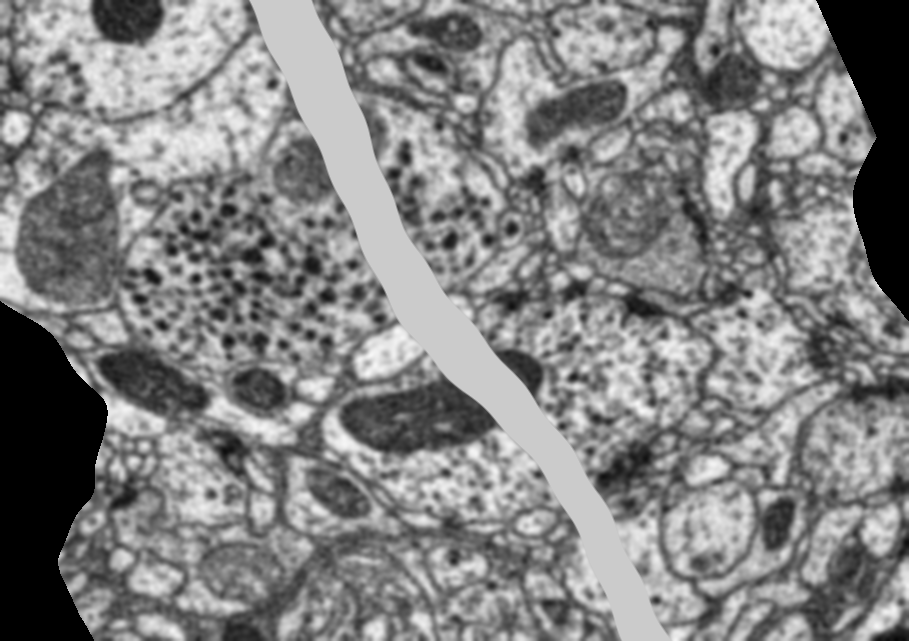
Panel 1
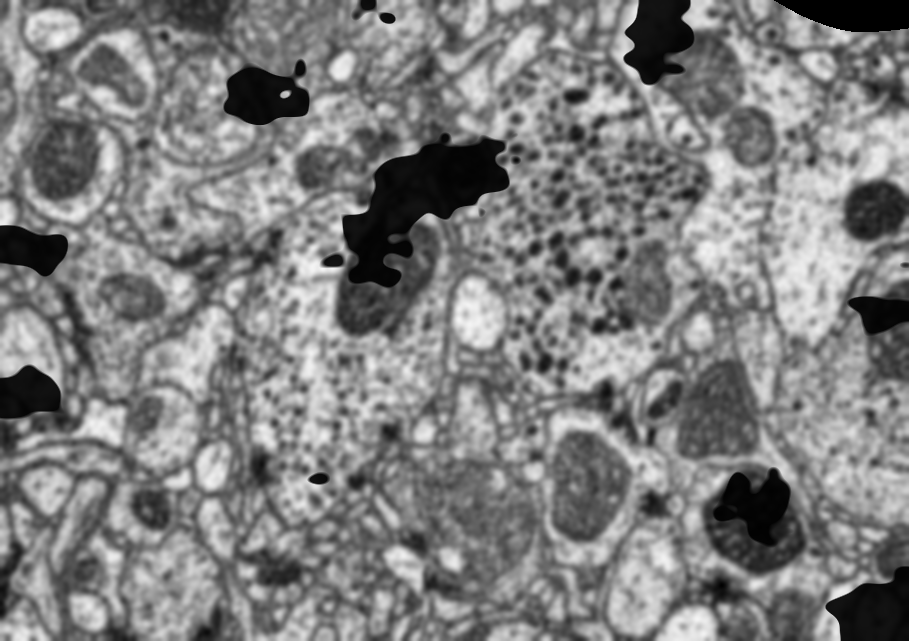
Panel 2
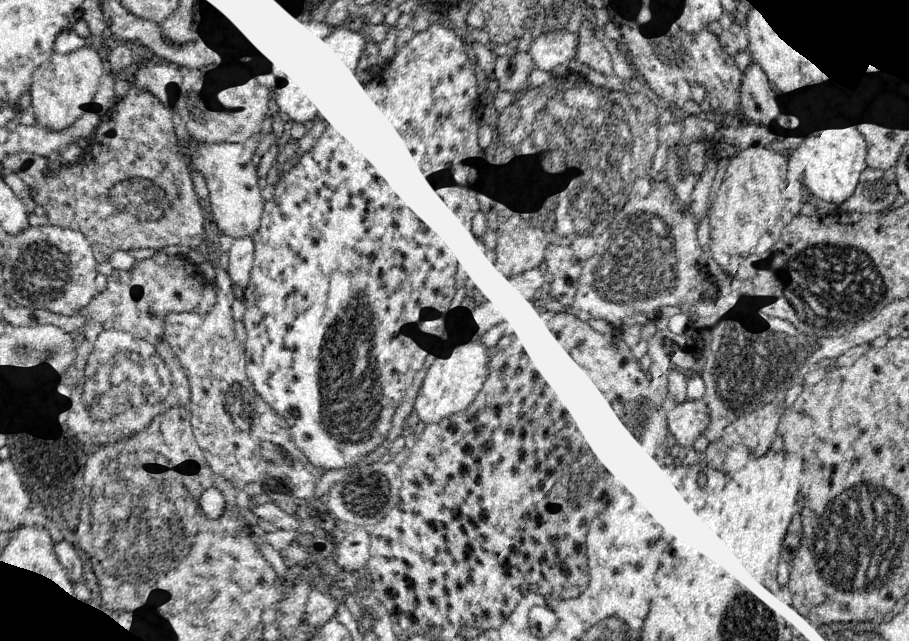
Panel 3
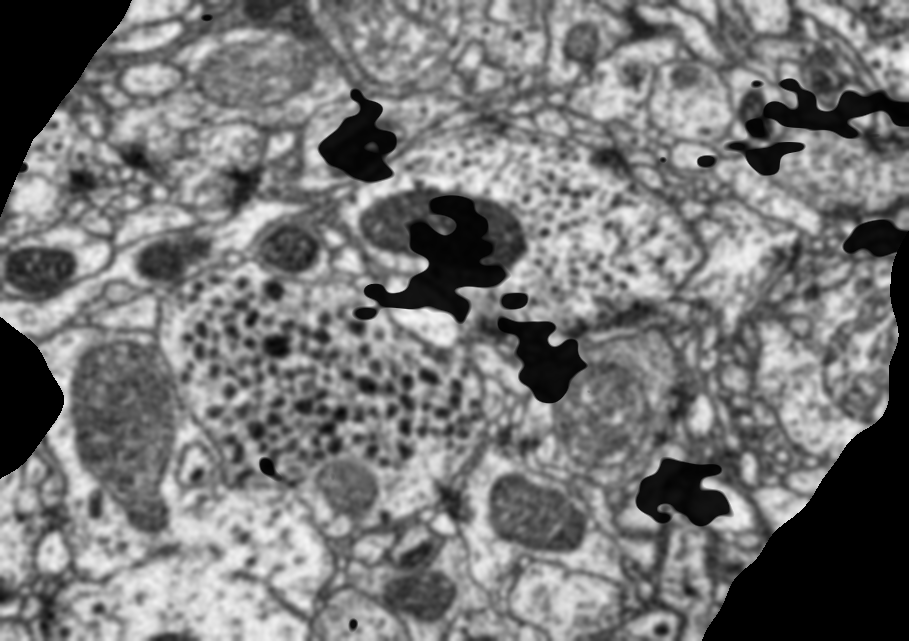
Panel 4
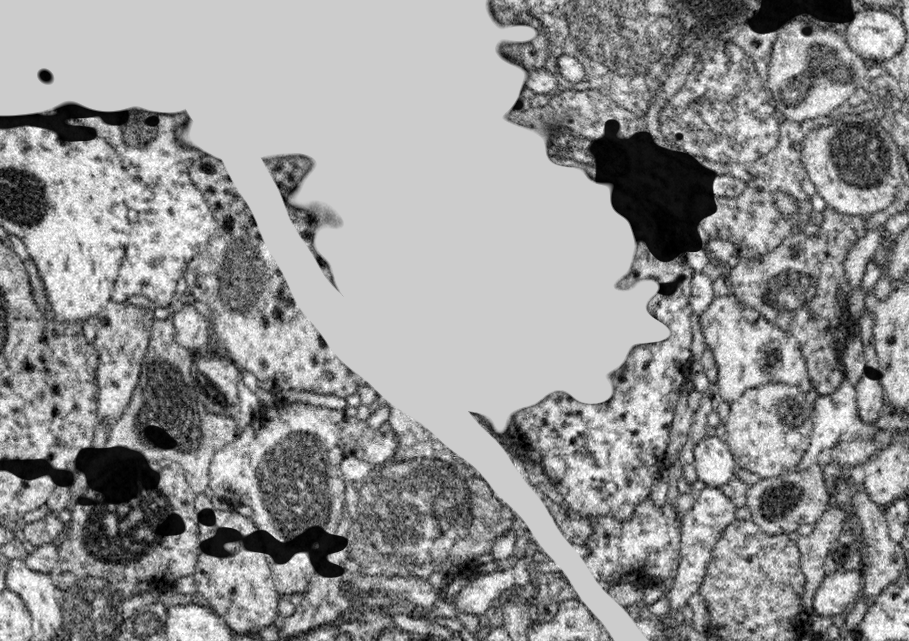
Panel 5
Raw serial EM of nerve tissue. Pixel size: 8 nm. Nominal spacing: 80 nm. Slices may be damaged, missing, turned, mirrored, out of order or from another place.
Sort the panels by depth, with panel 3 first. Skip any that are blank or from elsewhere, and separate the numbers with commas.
3, 2, 5, 4, 1

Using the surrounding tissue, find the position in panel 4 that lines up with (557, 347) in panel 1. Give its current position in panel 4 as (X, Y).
(536, 274)

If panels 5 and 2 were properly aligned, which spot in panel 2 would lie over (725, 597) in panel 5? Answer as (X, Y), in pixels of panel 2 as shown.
(194, 602)

